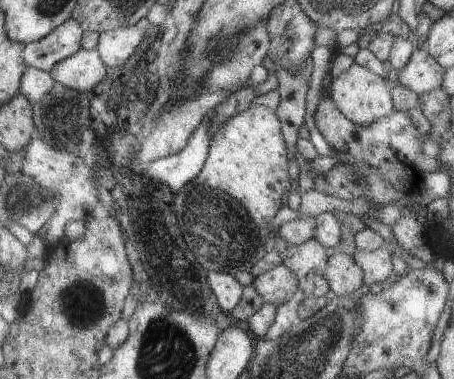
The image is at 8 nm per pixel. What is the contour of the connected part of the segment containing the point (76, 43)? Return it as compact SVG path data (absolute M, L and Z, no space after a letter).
M71 17L39 40L26 43L24 59L28 66L50 70L82 47L84 28Z

